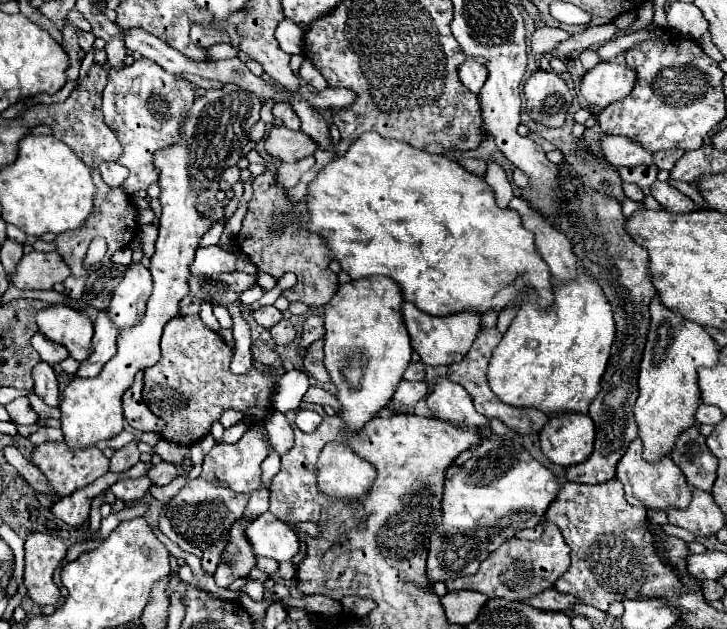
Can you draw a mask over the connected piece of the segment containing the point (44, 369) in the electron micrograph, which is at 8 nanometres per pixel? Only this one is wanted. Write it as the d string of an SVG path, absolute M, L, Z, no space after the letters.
M39 362L33 368L33 380L35 380L35 388L33 392L49 406L57 408L59 406L59 382L57 376L53 372L53 368L45 362Z

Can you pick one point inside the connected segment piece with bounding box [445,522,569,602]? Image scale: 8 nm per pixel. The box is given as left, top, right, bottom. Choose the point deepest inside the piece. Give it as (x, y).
(520, 568)

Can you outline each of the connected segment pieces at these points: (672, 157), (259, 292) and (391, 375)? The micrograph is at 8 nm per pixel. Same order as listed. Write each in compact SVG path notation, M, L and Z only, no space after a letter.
M663 150L663 152L655 152L653 154L653 162L659 170L671 170L675 166L675 162L679 160L683 152L681 150Z
M256 283L249 290L242 292L239 296L239 300L245 305L251 305L255 301L258 301L265 293L265 290Z
M369 276L339 284L337 294L325 304L325 368L339 390L337 398L343 404L343 412L339 416L347 420L351 430L363 428L363 424L369 422L377 414L377 410L381 410L393 398L397 384L401 382L401 374L411 362L413 348L401 316L401 304L401 286L387 276Z

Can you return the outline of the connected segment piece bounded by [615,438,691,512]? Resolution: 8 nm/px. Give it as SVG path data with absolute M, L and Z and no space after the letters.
M633 440L627 448L627 454L617 464L617 480L625 486L625 500L633 506L643 506L655 512L667 512L669 508L685 510L691 500L691 488L683 476L683 472L675 466L675 462L665 456L655 464L649 464L641 458L641 440Z

